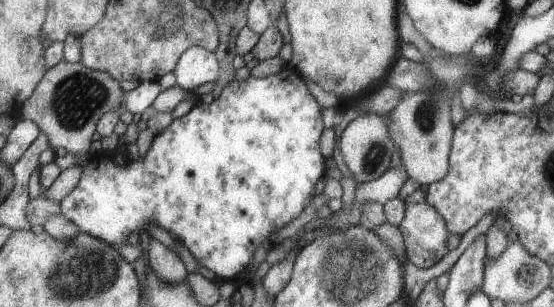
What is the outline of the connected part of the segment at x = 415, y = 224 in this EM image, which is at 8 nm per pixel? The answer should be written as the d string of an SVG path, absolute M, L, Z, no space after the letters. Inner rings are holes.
M426 202L408 204L402 223L398 225L398 229L400 229L403 236L406 256L418 268L433 267L438 261L445 258L446 253L449 252L446 243L450 234L447 231L445 220L434 207L431 207Z

